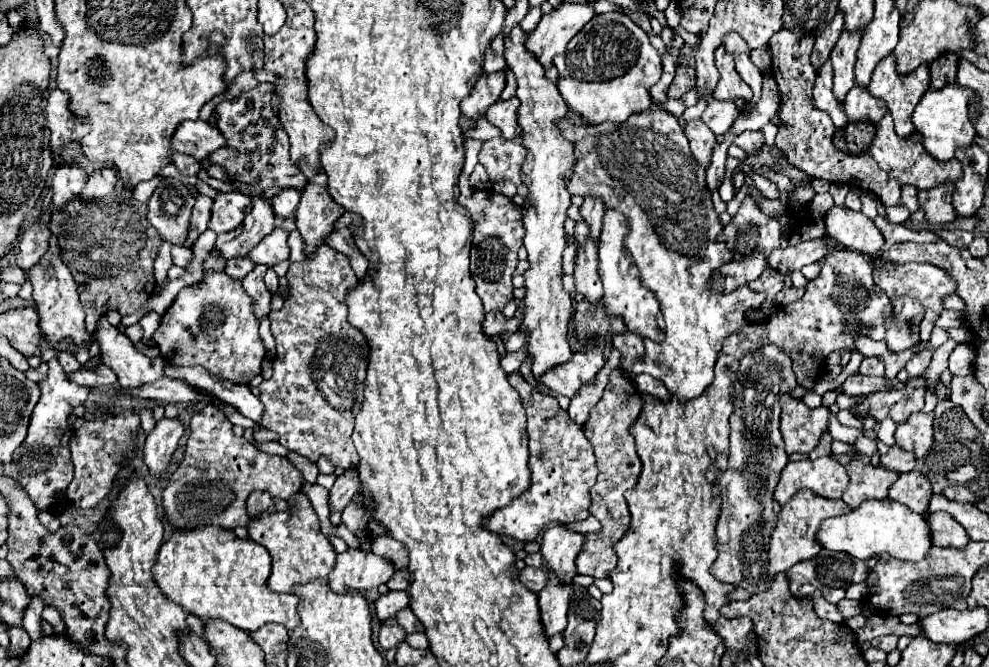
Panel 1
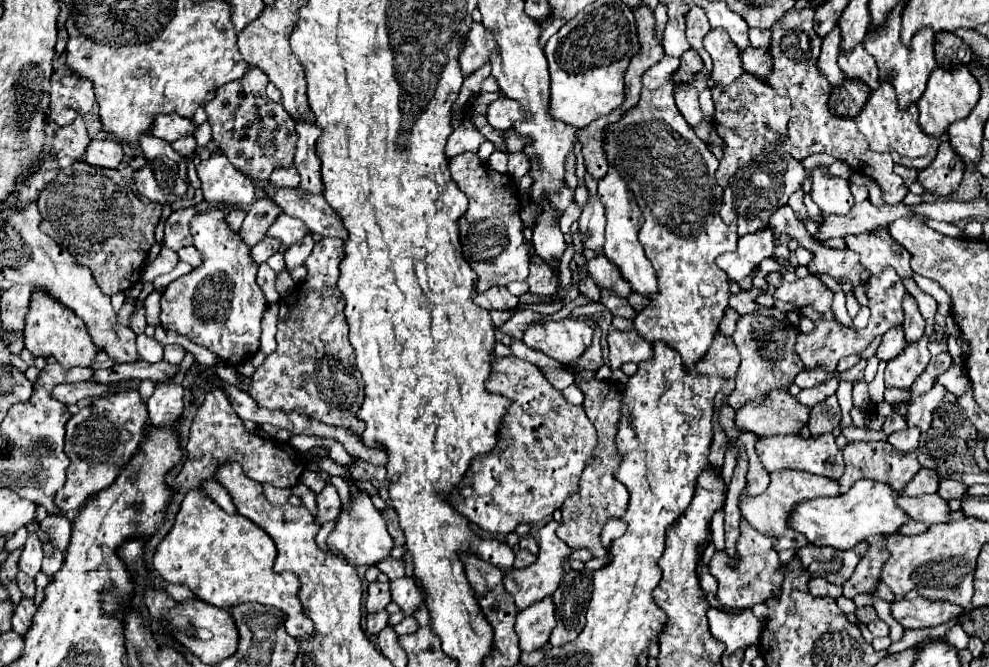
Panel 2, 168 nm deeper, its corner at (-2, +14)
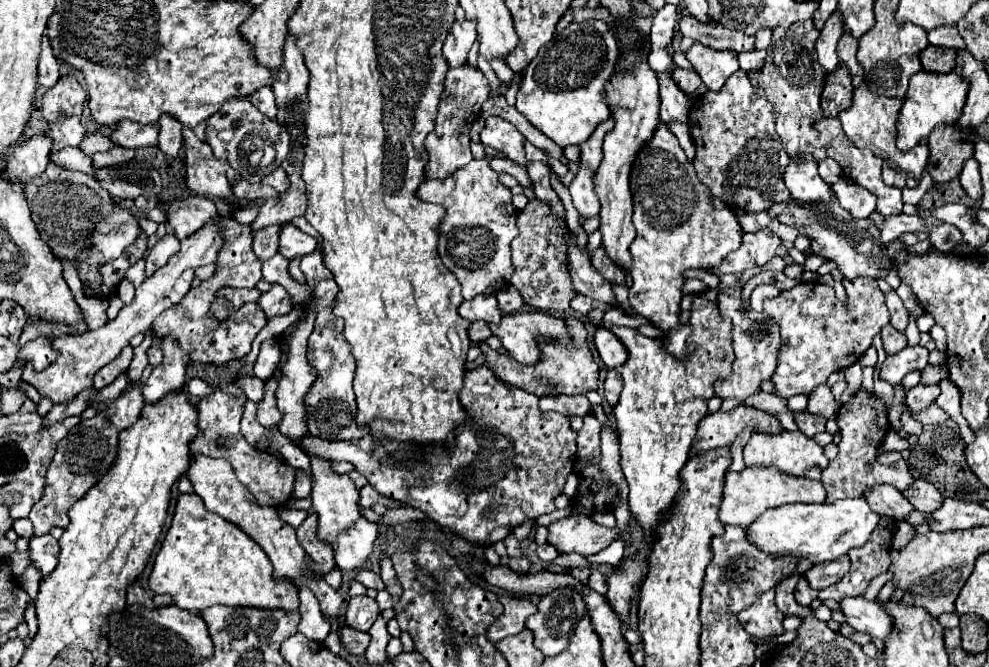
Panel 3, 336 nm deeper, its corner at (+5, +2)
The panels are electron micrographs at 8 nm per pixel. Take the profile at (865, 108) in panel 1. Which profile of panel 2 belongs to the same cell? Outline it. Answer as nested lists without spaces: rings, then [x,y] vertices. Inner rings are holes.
[[[861,43],[855,45],[855,49],[851,49],[851,51],[841,51],[839,67],[843,69],[847,79],[857,77],[863,83],[867,83],[871,89],[879,87],[879,73],[877,73],[875,59],[863,49]]]

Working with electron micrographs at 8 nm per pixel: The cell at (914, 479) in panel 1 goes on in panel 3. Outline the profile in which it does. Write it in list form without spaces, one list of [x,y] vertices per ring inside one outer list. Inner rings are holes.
[[[916,479],[908,491],[904,491],[904,497],[908,497],[908,501],[912,505],[916,505],[918,511],[936,511],[942,505],[942,495],[940,491],[926,479]]]

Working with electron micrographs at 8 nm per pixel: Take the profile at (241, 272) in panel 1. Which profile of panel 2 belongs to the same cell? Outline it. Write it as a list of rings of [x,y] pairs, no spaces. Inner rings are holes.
[[[259,199],[251,205],[243,225],[241,225],[241,237],[243,241],[253,247],[257,241],[261,241],[267,233],[267,229],[273,225],[273,221],[281,215],[279,205],[275,205],[271,199]]]

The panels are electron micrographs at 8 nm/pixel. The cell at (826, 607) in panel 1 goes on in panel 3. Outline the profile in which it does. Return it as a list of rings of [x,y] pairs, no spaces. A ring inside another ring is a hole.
[[[800,579],[798,581],[798,585],[796,585],[796,601],[800,603],[800,605],[810,605],[816,597],[818,597],[818,591],[814,591],[814,589],[810,589],[808,587],[808,583],[804,581],[804,579]]]

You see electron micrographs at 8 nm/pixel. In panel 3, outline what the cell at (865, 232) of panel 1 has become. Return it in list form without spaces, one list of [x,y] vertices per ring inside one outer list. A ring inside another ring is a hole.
[[[804,157],[800,165],[790,161],[788,169],[784,171],[784,181],[798,205],[832,201],[832,187],[818,175],[818,165],[812,161],[812,157]]]

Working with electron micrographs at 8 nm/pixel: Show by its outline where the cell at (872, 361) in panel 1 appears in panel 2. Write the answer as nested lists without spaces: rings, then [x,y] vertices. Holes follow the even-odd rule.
[[[895,327],[895,329],[889,329],[883,337],[881,337],[881,345],[877,349],[877,359],[881,361],[891,361],[891,357],[897,357],[903,347],[907,345],[905,341],[905,333],[903,333],[903,327]]]

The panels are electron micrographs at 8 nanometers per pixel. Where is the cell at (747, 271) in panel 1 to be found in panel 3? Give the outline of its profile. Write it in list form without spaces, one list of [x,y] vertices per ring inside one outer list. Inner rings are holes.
[[[770,227],[760,229],[756,233],[744,233],[740,249],[732,253],[732,257],[728,257],[724,265],[718,265],[714,273],[716,275],[728,275],[728,273],[740,275],[746,269],[762,267],[776,255],[776,249],[780,247],[780,243],[782,243],[780,237]]]

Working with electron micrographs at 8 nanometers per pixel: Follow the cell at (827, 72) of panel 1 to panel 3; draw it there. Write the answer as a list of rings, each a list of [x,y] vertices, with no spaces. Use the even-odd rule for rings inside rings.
[[[836,11],[820,31],[820,37],[816,41],[816,53],[818,53],[818,63],[826,69],[826,73],[832,73],[838,67],[838,57],[836,57],[836,43],[842,37],[842,21],[840,13]]]

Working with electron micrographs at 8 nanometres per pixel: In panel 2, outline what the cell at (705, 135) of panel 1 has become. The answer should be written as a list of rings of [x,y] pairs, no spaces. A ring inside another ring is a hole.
[[[675,83],[675,105],[681,111],[681,115],[685,117],[685,121],[689,125],[699,125],[703,119],[703,113],[699,109],[699,101],[697,101],[697,89],[687,85],[687,83]]]

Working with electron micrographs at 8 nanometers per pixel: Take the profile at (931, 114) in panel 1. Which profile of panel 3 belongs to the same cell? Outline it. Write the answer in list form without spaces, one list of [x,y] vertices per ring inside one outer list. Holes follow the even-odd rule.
[[[920,71],[912,77],[908,97],[904,99],[902,113],[900,113],[900,129],[898,129],[898,149],[914,149],[924,137],[932,133],[932,129],[940,125],[954,125],[966,103],[968,83],[958,73],[930,73]]]

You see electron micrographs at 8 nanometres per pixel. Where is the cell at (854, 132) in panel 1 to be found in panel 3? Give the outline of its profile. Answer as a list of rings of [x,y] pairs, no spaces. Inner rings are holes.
[[[844,65],[836,67],[836,73],[832,77],[826,75],[826,85],[822,91],[822,111],[826,117],[838,117],[842,111],[852,107],[852,79],[848,69]]]

